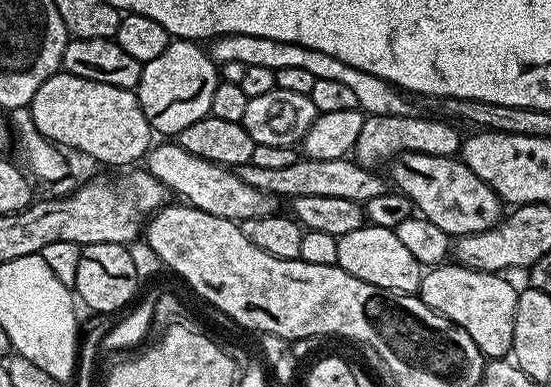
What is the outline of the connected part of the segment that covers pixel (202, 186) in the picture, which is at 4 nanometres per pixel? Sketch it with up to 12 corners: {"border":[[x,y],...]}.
{"border":[[176,143],[144,168],[175,198],[220,219],[279,212],[271,193]]}

